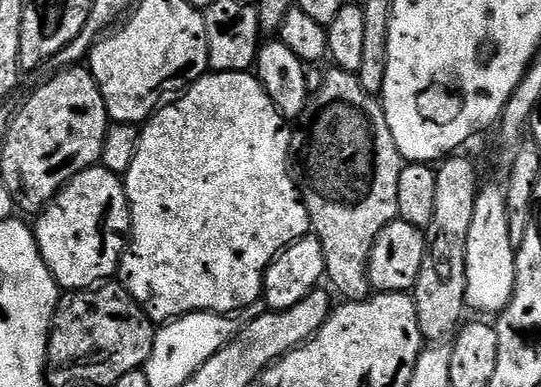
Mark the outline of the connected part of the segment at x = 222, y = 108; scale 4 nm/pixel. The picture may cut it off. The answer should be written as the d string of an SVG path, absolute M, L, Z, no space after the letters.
M253 72L243 73L213 73L195 81L171 105L163 104L141 126L136 147L136 159L132 159L132 167L124 175L126 198L130 204L130 236L122 262L118 264L117 280L136 299L136 303L146 316L155 323L165 323L175 317L184 317L187 313L221 313L231 315L237 309L246 309L249 305L259 304L262 296L262 280L266 269L274 261L275 255L281 253L293 241L311 232L310 216L302 194L294 183L290 171L290 135L287 118L264 91L257 76Z

